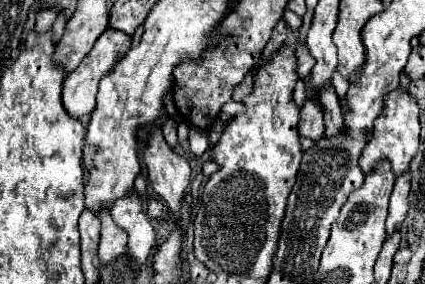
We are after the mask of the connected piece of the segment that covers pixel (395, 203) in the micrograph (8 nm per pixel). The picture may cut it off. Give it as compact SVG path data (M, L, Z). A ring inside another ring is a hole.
M403 174L395 180L395 188L389 200L389 218L387 218L387 234L393 236L395 230L403 224L407 216L407 196L409 196L409 174Z

